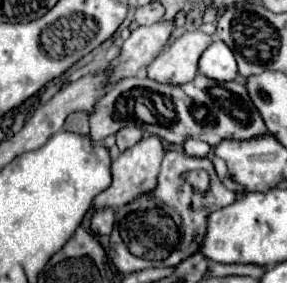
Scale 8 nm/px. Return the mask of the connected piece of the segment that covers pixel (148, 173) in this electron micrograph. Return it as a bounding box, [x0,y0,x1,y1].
[93,135,165,209]

